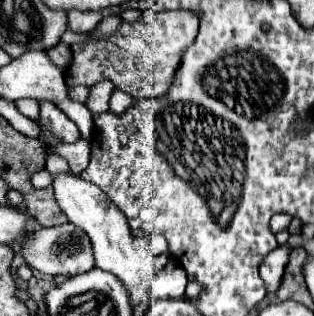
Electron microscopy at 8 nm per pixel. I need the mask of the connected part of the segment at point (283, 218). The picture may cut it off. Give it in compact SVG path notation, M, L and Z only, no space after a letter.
M278 213L278 215L274 215L272 217L272 221L270 221L270 229L272 229L272 233L276 233L276 231L282 231L284 227L288 227L290 225L290 221L292 221L292 215L288 215L288 213Z

